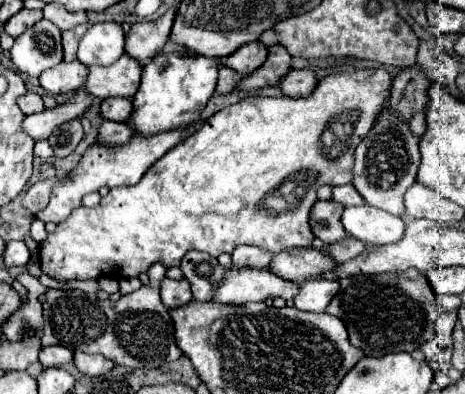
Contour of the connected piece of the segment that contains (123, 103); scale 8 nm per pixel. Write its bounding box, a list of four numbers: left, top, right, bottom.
[100,98,132,122]

